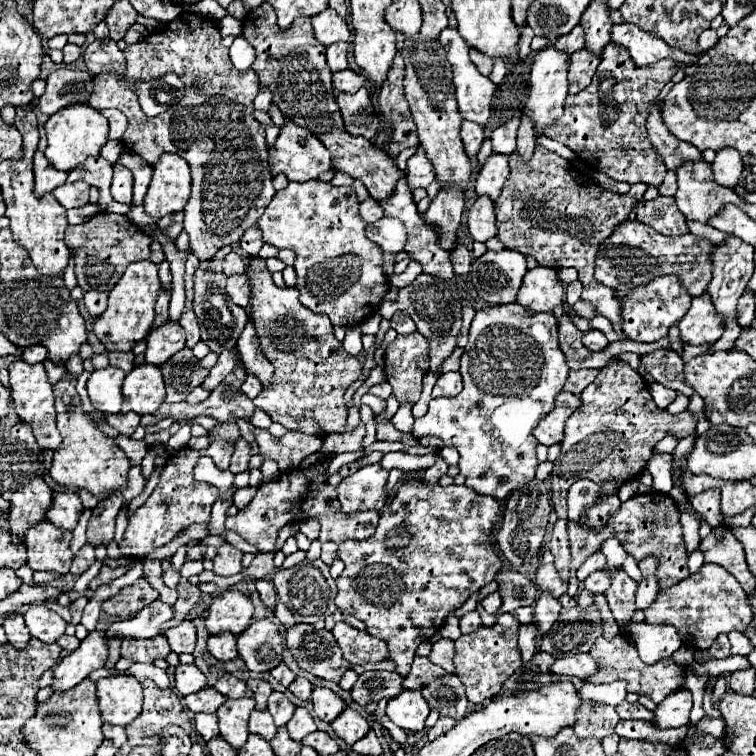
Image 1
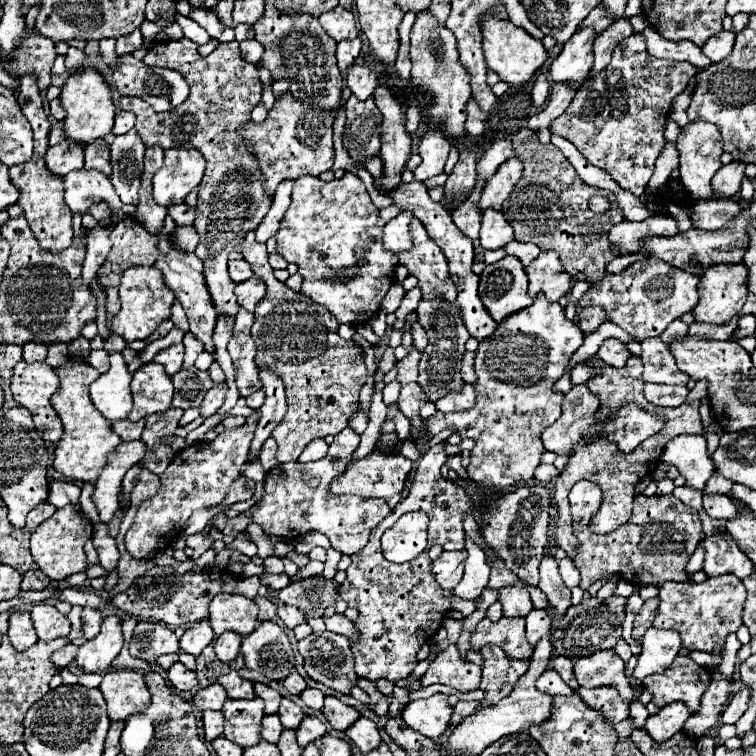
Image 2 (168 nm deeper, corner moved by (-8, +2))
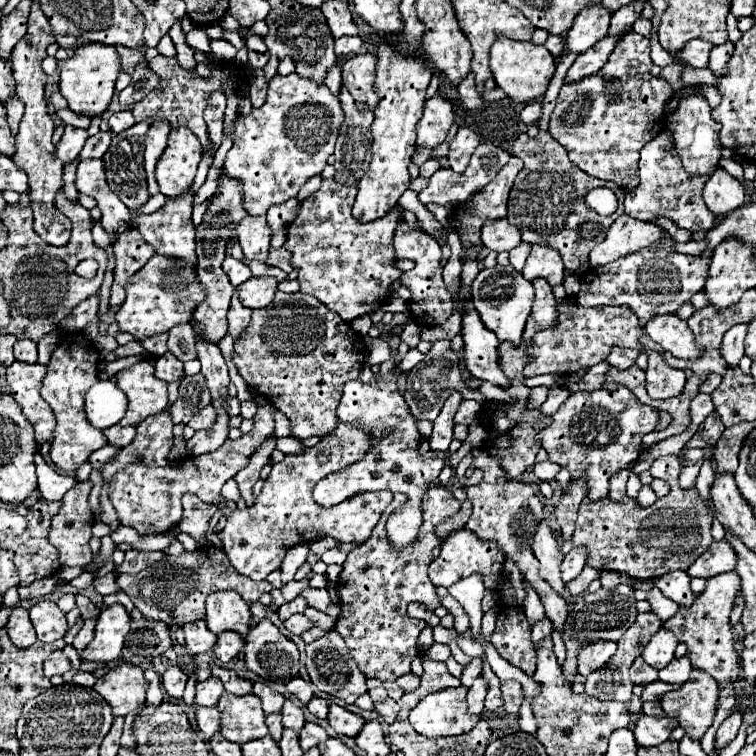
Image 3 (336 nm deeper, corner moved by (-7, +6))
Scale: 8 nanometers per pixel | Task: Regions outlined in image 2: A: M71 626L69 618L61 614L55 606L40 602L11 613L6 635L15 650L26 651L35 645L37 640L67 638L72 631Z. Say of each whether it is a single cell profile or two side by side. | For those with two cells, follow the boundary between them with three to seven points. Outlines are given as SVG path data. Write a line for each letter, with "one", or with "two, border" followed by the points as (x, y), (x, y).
A: two, border (29, 608), (30, 620), (38, 639)

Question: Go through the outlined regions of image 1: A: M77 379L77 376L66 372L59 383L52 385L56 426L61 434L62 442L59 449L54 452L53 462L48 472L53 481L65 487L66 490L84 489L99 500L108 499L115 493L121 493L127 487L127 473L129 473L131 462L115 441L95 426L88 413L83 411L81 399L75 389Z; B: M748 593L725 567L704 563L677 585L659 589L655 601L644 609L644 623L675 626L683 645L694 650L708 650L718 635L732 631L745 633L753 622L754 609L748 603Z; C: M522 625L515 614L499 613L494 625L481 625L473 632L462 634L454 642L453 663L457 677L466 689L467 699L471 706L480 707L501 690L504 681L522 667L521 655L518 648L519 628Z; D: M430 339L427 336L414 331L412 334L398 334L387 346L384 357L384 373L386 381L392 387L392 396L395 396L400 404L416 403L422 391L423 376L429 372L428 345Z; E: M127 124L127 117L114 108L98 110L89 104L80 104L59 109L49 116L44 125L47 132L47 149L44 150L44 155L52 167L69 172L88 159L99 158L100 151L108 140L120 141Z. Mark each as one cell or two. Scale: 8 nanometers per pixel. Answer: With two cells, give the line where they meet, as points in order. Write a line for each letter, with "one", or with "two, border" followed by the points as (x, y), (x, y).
A: one
B: one
C: one
D: one
E: two, border (100, 110), (100, 114), (107, 122), (107, 135), (109, 139)

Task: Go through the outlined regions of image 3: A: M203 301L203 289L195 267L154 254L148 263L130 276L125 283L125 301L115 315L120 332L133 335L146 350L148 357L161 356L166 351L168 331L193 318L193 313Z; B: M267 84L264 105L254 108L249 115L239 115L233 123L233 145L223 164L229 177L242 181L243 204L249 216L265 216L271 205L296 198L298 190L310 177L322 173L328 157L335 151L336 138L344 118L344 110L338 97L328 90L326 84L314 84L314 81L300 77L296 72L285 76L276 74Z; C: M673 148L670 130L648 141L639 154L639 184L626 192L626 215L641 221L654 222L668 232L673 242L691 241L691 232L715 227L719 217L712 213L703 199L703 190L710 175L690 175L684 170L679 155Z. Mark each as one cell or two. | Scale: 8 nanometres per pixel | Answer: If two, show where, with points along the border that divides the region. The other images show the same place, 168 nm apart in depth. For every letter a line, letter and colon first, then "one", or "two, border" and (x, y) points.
A: two, border (166, 332), (157, 332), (139, 341)
B: one
C: two, border (653, 221), (652, 219), (656, 215), (663, 215), (673, 220), (682, 228), (691, 231)

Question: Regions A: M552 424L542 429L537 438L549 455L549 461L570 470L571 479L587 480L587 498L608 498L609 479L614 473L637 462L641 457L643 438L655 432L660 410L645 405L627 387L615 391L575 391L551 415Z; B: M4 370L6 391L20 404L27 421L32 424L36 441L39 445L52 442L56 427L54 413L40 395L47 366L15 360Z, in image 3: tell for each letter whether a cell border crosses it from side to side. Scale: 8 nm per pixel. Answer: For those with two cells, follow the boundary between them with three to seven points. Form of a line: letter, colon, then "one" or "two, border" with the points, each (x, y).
A: one
B: one

